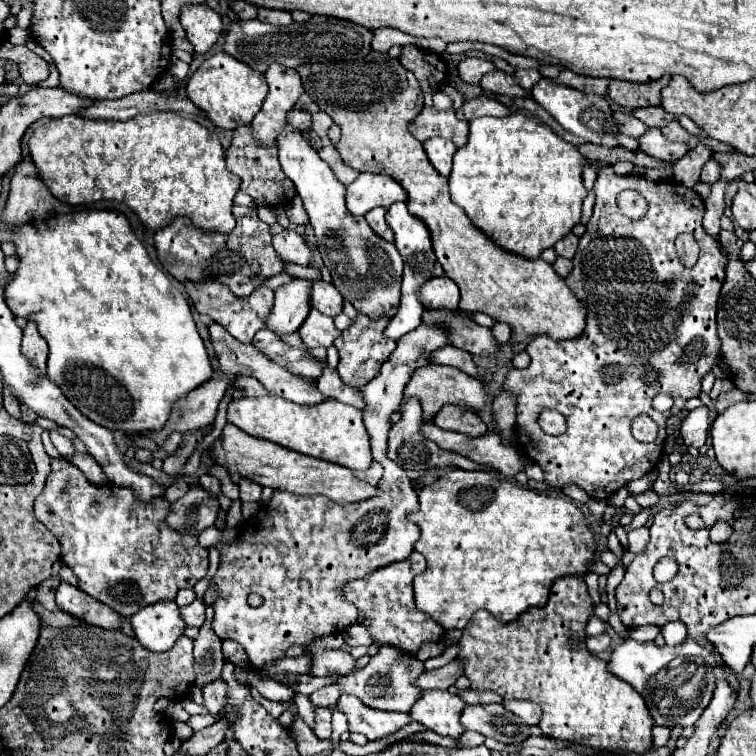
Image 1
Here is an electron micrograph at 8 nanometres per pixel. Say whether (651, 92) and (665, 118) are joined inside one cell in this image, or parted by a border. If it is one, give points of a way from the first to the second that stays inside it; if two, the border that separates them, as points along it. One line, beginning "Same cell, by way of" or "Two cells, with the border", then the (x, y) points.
Two cells, with the border (630, 112), (636, 109), (655, 107), (661, 105)

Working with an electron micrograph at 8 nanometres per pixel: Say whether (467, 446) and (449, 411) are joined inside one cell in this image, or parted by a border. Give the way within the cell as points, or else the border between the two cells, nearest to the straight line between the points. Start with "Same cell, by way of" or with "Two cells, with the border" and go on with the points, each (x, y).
Two cells, with the border (433, 421), (437, 426), (439, 426), (439, 428), (444, 428), (445, 430), (468, 434), (469, 436), (473, 436), (473, 438), (484, 436), (489, 431)

